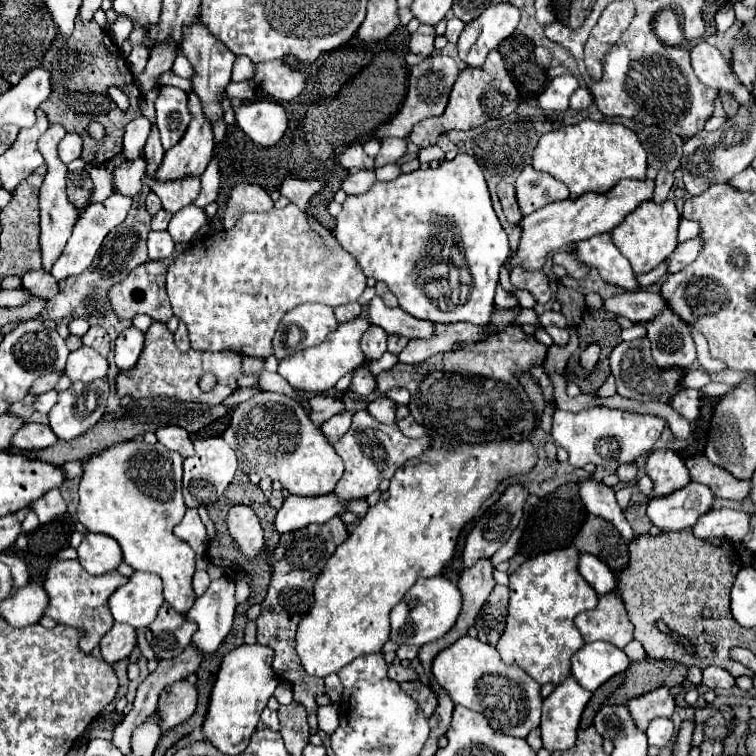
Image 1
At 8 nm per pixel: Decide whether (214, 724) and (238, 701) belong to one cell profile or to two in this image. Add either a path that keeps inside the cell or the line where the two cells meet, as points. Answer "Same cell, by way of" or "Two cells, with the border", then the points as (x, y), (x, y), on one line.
Same cell, by way of (228, 711)

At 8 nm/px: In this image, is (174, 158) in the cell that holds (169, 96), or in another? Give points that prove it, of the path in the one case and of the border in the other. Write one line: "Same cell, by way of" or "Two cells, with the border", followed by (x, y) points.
Two cells, with the border (166, 152), (181, 140), (191, 122), (186, 93)

